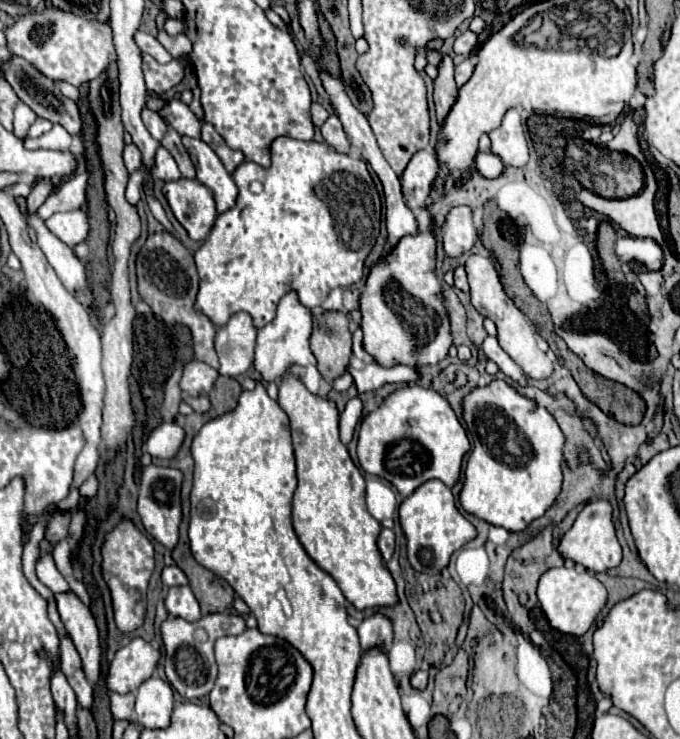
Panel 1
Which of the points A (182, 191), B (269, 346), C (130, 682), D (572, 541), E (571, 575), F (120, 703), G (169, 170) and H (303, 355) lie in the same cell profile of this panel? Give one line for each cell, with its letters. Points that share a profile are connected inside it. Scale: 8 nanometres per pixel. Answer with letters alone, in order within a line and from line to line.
A
B H
C
D
E
F
G

